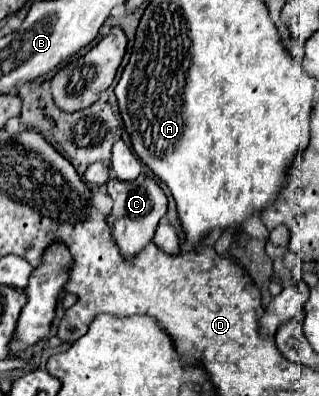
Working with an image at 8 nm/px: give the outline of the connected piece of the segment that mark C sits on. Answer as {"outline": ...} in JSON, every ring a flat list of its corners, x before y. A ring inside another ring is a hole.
{"outline":[[141,174,137,180,131,180,131,182,111,178,107,182,107,190,109,190,111,198,115,200,113,214,117,216,117,220,113,224,113,238,115,238,117,246,121,248,121,254,125,258,133,258,139,250,143,250,143,246,147,246,147,242,151,242,159,220,167,212,167,196,161,190,159,182,147,174]]}

